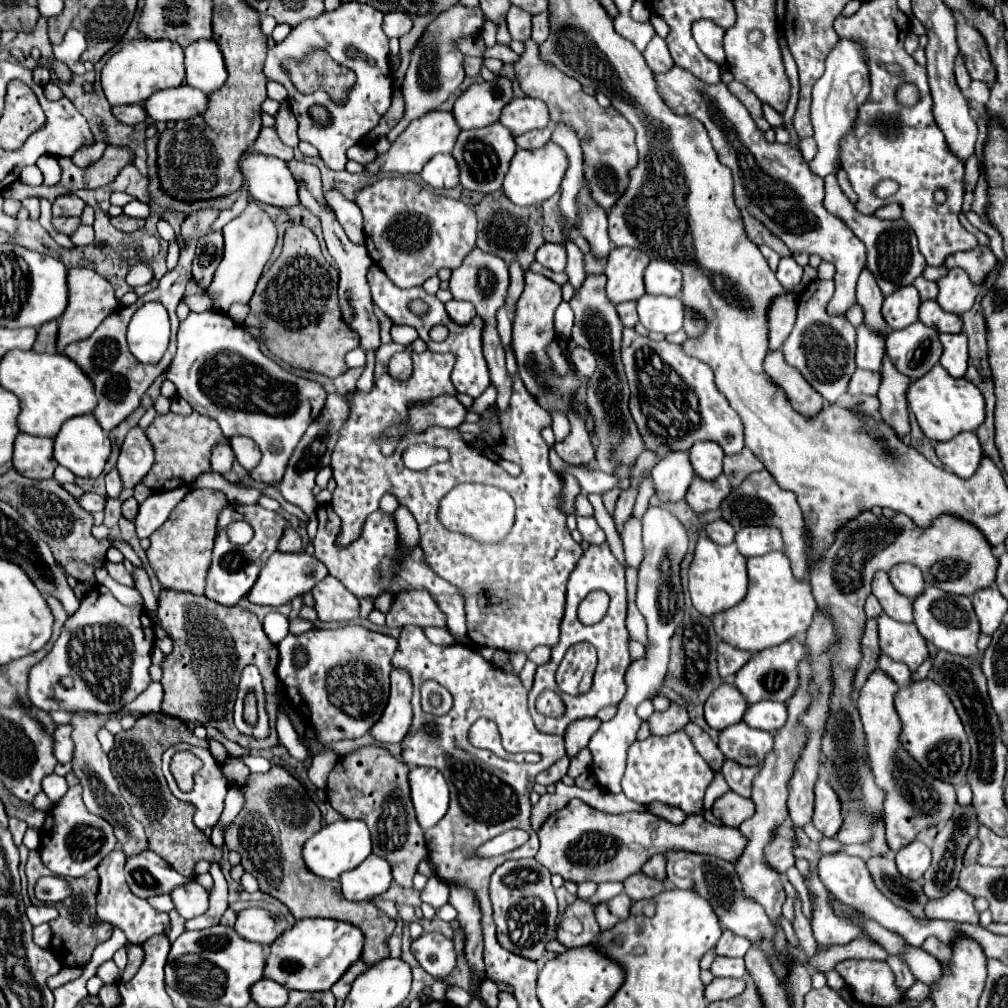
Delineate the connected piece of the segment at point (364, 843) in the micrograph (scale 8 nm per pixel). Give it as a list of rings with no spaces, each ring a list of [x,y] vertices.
[[[338,820],[326,824],[304,844],[304,862],[320,878],[336,880],[342,872],[354,870],[364,858],[372,854],[372,842],[368,826],[362,820]]]

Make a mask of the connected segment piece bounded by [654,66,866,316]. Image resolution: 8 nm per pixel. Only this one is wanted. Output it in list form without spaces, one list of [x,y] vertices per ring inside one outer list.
[[[680,66],[654,74],[654,80],[662,100],[676,114],[694,116],[706,126],[718,160],[732,170],[736,206],[750,210],[792,254],[818,254],[822,260],[836,266],[836,292],[827,305],[827,312],[844,316],[856,304],[856,282],[866,264],[866,248],[838,216],[824,208],[824,180],[808,168],[800,150],[778,142],[768,144],[764,132],[758,130],[744,104],[730,94],[724,82],[704,84]]]

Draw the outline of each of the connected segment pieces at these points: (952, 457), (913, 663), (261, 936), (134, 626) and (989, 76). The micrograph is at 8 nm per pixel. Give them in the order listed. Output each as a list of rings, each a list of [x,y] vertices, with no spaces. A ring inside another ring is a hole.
[[[962,432],[948,442],[936,442],[934,448],[942,464],[960,478],[970,478],[982,460],[982,446],[974,432]]]
[[[882,614],[878,618],[878,636],[880,650],[892,660],[906,664],[910,672],[916,672],[918,666],[928,658],[926,640],[920,636],[914,624],[902,624]]]
[[[246,908],[238,912],[234,928],[242,938],[262,946],[270,946],[284,932],[284,924],[262,908]]]
[[[94,586],[82,600],[76,614],[72,614],[64,628],[60,638],[56,640],[54,648],[48,652],[48,656],[38,662],[30,670],[30,682],[28,682],[28,694],[30,702],[40,710],[70,710],[70,712],[98,712],[98,714],[110,714],[122,708],[124,704],[132,702],[140,692],[148,688],[152,682],[148,670],[152,666],[150,652],[154,646],[154,622],[146,616],[146,612],[140,606],[126,606],[120,604],[112,592],[104,586]],[[62,676],[74,678],[74,688],[66,690],[58,682]]]
[[[954,14],[954,20],[956,20],[958,50],[964,56],[964,64],[968,68],[970,78],[986,82],[986,84],[996,82],[996,70],[992,68],[990,54],[982,34],[976,28],[972,28],[962,16]]]

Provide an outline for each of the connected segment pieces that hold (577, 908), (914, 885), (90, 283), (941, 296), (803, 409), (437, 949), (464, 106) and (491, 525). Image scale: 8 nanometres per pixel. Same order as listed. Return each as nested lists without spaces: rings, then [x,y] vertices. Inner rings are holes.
[[[580,898],[566,908],[560,926],[556,930],[556,940],[566,948],[580,948],[598,936],[600,928],[594,918],[594,910],[588,902]]]
[[[870,858],[866,862],[876,886],[898,906],[906,908],[918,918],[924,918],[924,906],[928,902],[928,896],[922,892],[922,884],[914,880],[904,880],[900,876],[896,864],[892,858]]]
[[[72,268],[68,272],[68,286],[70,286],[70,302],[66,312],[58,320],[60,322],[58,350],[64,350],[70,342],[86,340],[100,326],[100,322],[118,308],[112,284],[108,284],[108,280],[104,280],[98,272],[92,272],[92,268]]]
[[[952,268],[944,278],[940,278],[938,290],[938,304],[946,312],[954,312],[958,316],[970,310],[976,298],[976,286],[962,268]]]
[[[772,350],[766,354],[764,368],[768,376],[786,392],[788,400],[800,414],[816,416],[822,410],[824,398],[804,380],[804,376],[796,368],[786,364],[780,350]]]
[[[424,932],[422,938],[412,942],[412,954],[420,966],[436,978],[446,978],[456,968],[454,942],[440,932]]]
[[[500,74],[500,80],[494,80],[494,82],[476,82],[472,84],[454,104],[454,118],[456,122],[460,124],[462,130],[472,130],[472,128],[484,128],[488,124],[494,124],[500,120],[500,114],[502,114],[502,108],[506,104],[510,104],[510,100],[514,98],[514,92],[512,92],[512,80],[502,76]]]
[[[460,484],[448,492],[442,500],[442,522],[446,528],[476,534],[478,540],[500,540],[512,528],[514,518],[514,500],[500,488],[482,486],[482,484]]]

